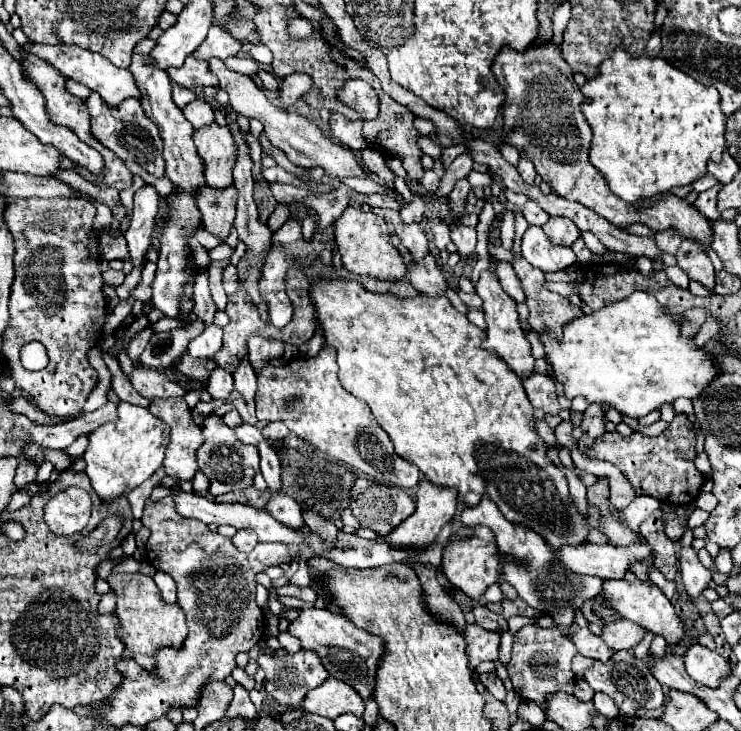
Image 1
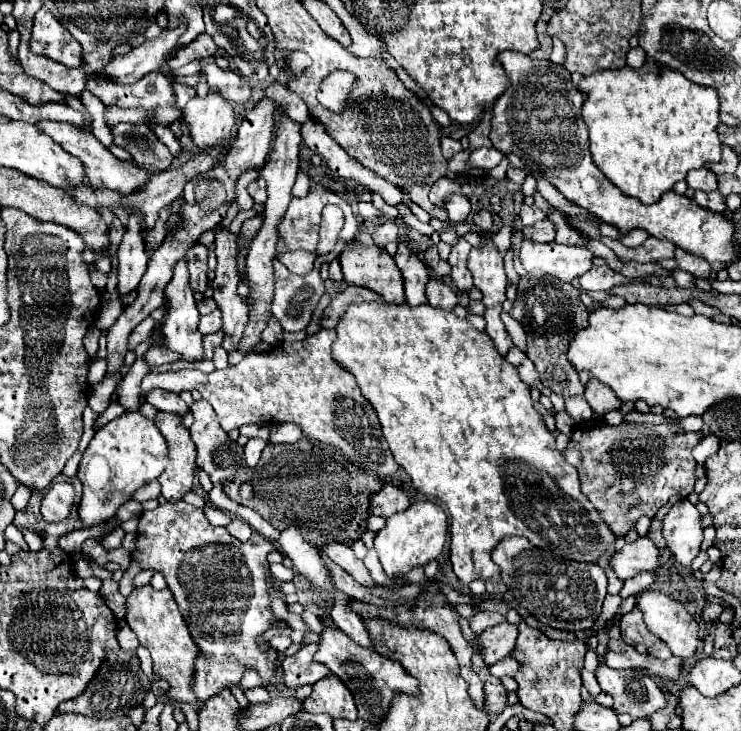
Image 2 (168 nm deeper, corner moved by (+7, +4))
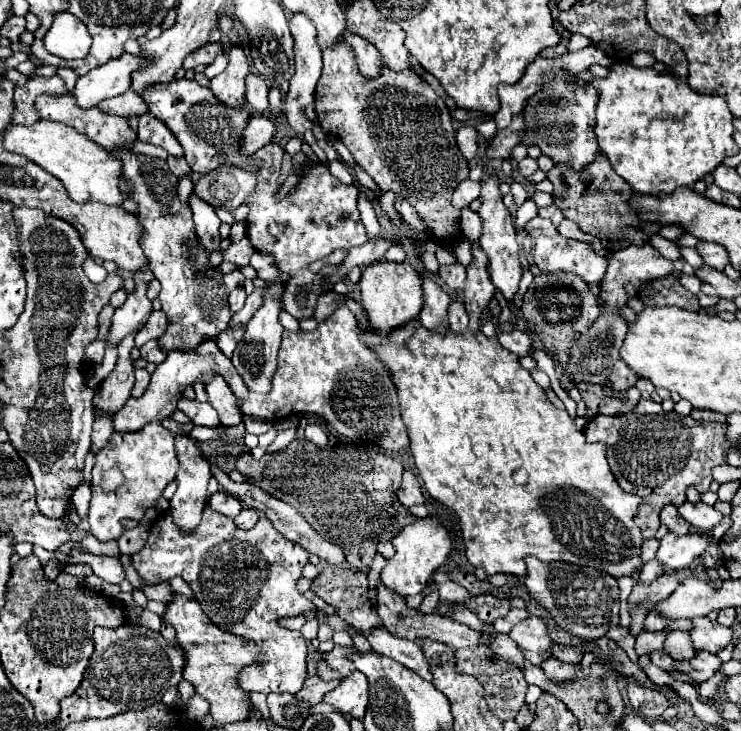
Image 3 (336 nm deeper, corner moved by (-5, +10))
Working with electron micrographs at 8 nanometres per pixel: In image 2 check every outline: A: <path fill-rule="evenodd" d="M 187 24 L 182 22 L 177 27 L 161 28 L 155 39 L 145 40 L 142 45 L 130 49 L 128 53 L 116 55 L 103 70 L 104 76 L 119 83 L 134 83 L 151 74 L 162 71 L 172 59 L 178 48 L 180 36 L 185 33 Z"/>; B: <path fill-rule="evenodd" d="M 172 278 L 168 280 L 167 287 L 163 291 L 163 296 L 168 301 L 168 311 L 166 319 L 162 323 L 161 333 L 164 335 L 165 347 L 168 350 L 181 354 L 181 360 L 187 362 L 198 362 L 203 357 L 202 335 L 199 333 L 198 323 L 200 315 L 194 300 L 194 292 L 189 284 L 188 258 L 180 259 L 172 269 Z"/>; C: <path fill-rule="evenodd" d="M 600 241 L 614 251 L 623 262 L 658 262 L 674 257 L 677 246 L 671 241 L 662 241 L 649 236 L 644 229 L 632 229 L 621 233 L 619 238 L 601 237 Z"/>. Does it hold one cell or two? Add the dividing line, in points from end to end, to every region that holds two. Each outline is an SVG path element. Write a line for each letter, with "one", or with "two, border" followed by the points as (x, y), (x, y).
A: one
B: one
C: two, border (648, 235), (640, 244), (635, 246), (625, 246), (616, 239)

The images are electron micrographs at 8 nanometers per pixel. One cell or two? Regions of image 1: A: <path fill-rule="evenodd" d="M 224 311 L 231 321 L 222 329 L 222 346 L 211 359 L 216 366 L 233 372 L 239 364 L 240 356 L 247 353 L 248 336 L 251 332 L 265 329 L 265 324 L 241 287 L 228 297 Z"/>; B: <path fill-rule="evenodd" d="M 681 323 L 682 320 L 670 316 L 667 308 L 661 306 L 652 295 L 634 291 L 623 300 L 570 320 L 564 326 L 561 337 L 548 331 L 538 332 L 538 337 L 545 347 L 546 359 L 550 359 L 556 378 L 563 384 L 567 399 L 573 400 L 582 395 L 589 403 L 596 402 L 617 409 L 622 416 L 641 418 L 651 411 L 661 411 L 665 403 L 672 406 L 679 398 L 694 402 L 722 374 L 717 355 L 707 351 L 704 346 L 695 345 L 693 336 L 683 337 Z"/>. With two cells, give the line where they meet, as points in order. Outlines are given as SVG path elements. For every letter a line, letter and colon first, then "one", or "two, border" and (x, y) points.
A: one
B: one

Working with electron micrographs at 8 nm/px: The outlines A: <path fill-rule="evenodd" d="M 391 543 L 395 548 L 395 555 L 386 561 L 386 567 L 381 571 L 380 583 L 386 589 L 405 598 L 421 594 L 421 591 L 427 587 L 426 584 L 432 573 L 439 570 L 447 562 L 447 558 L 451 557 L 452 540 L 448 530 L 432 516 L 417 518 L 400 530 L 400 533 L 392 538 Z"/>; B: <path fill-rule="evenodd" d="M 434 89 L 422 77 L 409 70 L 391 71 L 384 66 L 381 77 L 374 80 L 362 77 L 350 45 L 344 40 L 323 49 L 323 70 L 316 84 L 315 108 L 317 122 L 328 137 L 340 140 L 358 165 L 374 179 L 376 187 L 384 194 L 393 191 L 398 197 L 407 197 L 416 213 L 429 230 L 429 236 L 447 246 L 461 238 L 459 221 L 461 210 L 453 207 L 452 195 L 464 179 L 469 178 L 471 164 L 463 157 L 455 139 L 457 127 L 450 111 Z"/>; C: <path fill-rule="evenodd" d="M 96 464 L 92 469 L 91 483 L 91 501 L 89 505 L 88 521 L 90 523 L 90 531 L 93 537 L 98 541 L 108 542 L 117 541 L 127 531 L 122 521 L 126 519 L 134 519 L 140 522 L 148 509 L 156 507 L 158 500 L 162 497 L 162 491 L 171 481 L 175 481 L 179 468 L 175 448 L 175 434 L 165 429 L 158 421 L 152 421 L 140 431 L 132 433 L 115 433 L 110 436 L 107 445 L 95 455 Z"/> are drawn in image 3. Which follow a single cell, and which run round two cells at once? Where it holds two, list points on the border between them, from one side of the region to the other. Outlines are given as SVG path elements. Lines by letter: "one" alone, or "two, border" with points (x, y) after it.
A: one
B: one
C: one

